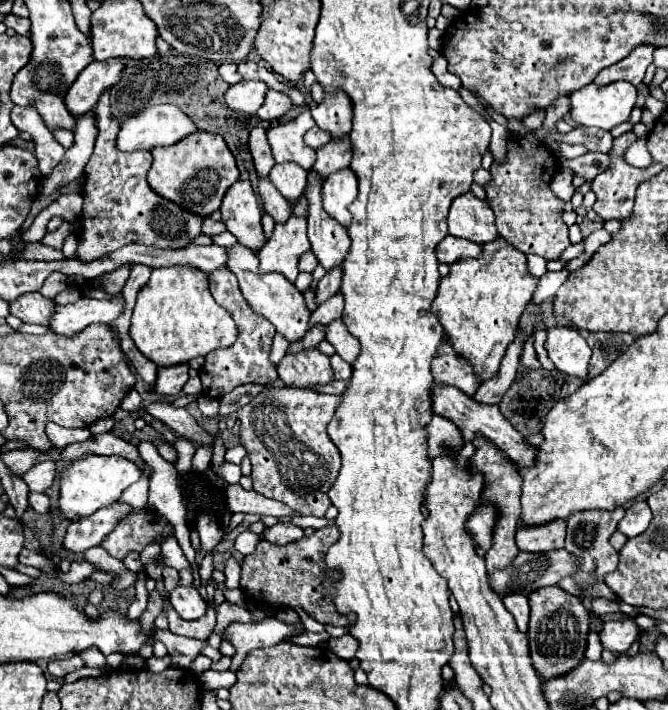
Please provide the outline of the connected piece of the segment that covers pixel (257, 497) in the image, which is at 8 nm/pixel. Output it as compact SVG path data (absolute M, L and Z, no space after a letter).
M241 484L229 486L225 490L225 506L229 512L245 512L245 514L269 514L269 516L297 516L285 504L269 500L255 490L245 490Z

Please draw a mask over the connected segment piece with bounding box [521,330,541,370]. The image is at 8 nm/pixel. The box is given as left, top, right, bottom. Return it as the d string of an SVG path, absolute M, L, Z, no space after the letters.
M533 330L533 334L527 338L527 342L523 346L523 358L521 358L521 362L523 362L523 368L525 370L535 370L535 368L541 366L539 360L537 360L535 348L533 348L533 336L535 336L535 330Z

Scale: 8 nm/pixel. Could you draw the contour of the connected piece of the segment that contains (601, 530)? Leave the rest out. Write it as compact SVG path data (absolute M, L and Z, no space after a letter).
M617 506L615 510L585 510L585 512L575 512L575 514L569 516L569 520L567 520L565 548L567 548L571 554L579 554L579 558L583 560L583 564L581 564L583 568L577 570L577 574L573 574L579 584L593 582L593 580L603 582L603 576L617 566L619 554L611 548L609 538L611 538L611 534L617 530L617 524L619 524L619 520L621 520L623 516L625 516L625 508L623 508L623 506Z

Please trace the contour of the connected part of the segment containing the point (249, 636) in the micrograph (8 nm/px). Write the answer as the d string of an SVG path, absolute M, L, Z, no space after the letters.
M267 618L259 624L241 624L241 622L231 622L225 630L223 630L223 640L231 642L237 648L237 654L233 658L231 670L237 672L245 654L249 654L249 650L255 648L265 648L265 646L273 646L289 636L295 636L297 632L279 622L277 618Z

